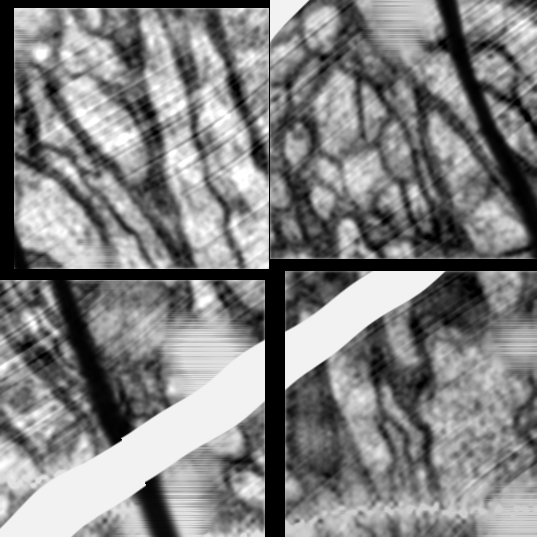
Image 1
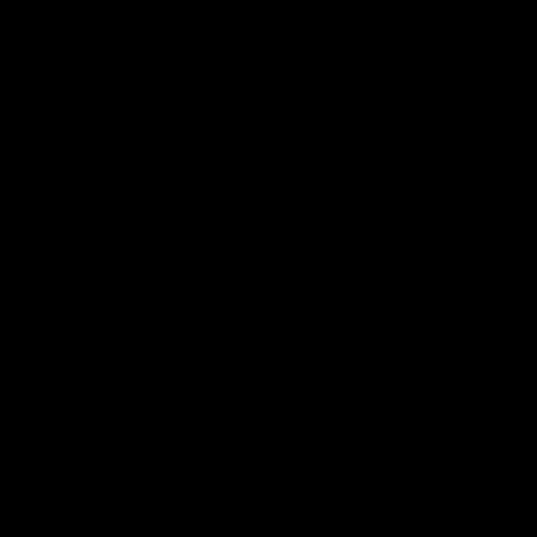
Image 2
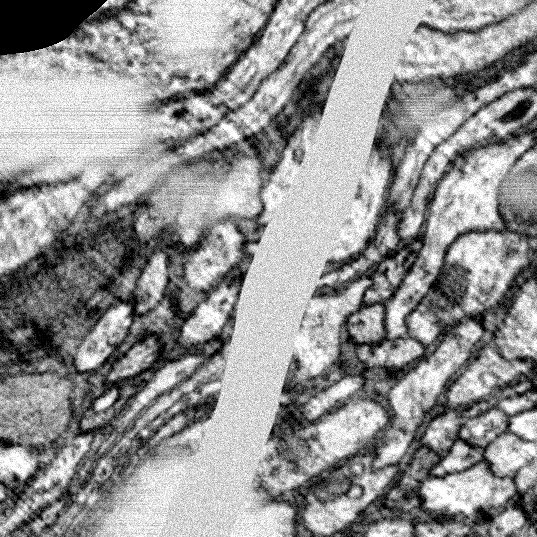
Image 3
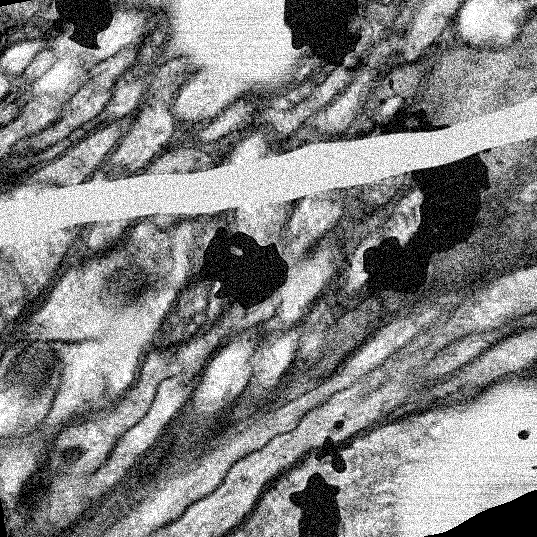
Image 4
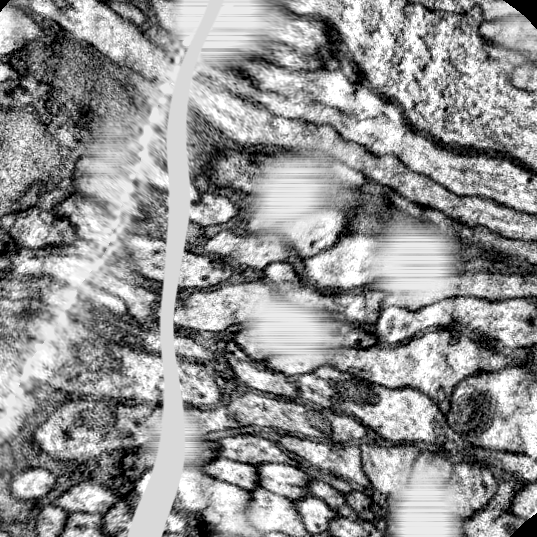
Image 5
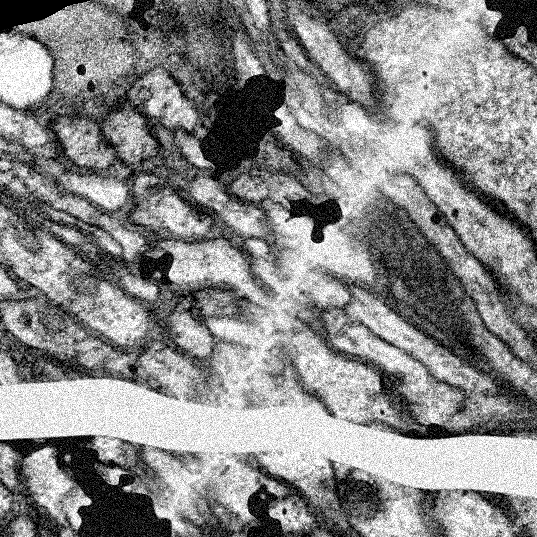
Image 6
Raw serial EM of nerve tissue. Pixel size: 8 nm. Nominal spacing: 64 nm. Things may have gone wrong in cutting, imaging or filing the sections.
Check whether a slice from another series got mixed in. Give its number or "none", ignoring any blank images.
none

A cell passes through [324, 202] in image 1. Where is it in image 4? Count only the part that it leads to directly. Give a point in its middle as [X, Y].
[15, 58]

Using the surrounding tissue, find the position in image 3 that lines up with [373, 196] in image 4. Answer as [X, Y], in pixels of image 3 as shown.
[130, 360]

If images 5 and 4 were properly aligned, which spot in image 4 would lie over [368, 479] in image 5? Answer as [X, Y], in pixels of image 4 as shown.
[41, 177]

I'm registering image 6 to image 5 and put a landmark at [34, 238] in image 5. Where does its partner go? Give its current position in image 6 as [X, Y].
[85, 161]

